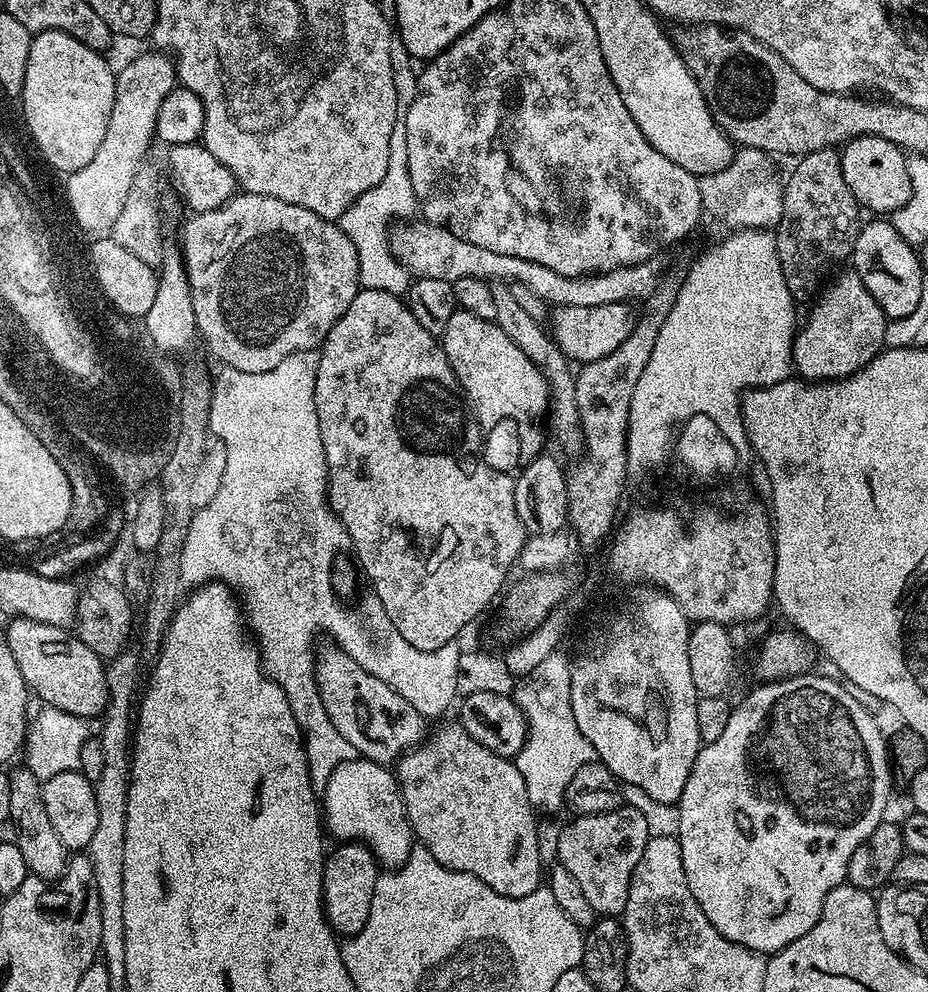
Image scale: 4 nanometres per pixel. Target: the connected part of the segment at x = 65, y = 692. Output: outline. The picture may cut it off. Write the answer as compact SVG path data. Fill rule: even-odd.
M12 618L7 621L8 645L10 654L14 654L14 662L18 662L18 670L22 670L22 678L29 689L42 701L47 707L57 708L65 711L66 714L72 714L83 718L90 716L99 717L103 713L108 702L107 680L105 672L105 661L86 642L82 642L80 637L69 631L68 628L59 628L50 626L42 622L33 620L22 620Z

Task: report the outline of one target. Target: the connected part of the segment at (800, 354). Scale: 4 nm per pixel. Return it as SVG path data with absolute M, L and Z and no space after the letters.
M851 270L845 272L845 276L838 277L828 289L825 287L815 297L816 305L813 306L808 321L805 324L803 321L799 325L796 339L792 342L792 363L795 371L805 381L843 380L845 376L853 376L859 368L865 368L885 347L884 335L888 320L884 312L878 306L878 302L874 302L874 296L870 294L870 290L862 286L862 278L858 278Z

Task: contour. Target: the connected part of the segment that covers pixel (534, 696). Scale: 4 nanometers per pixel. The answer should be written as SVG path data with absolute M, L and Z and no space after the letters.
M555 654L543 659L530 673L519 677L518 683L515 685L514 699L528 723L526 742L520 753L514 757L520 772L523 768L536 768L537 766L577 769L583 764L591 764L596 760L596 751L590 746L590 742L584 737L582 730L578 728L574 710L571 709L571 670L569 657Z

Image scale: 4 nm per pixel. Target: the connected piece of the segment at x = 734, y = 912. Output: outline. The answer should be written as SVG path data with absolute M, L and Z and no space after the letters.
M812 675L791 676L788 680L761 683L756 686L760 688L754 689L740 705L737 703L730 714L730 722L726 722L726 730L722 730L718 740L705 743L701 747L678 801L678 839L690 894L694 894L698 906L702 906L702 914L710 918L718 934L722 934L730 942L761 954L781 952L790 942L802 938L802 934L810 931L814 922L818 922L826 894L845 883L848 863L854 850L858 850L858 846L866 842L866 838L870 838L870 834L874 834L874 830L885 819L888 795L892 788L894 789L886 736L885 733L880 733L875 718L864 709L862 701L851 696L853 693L839 679L836 681L828 676Z

